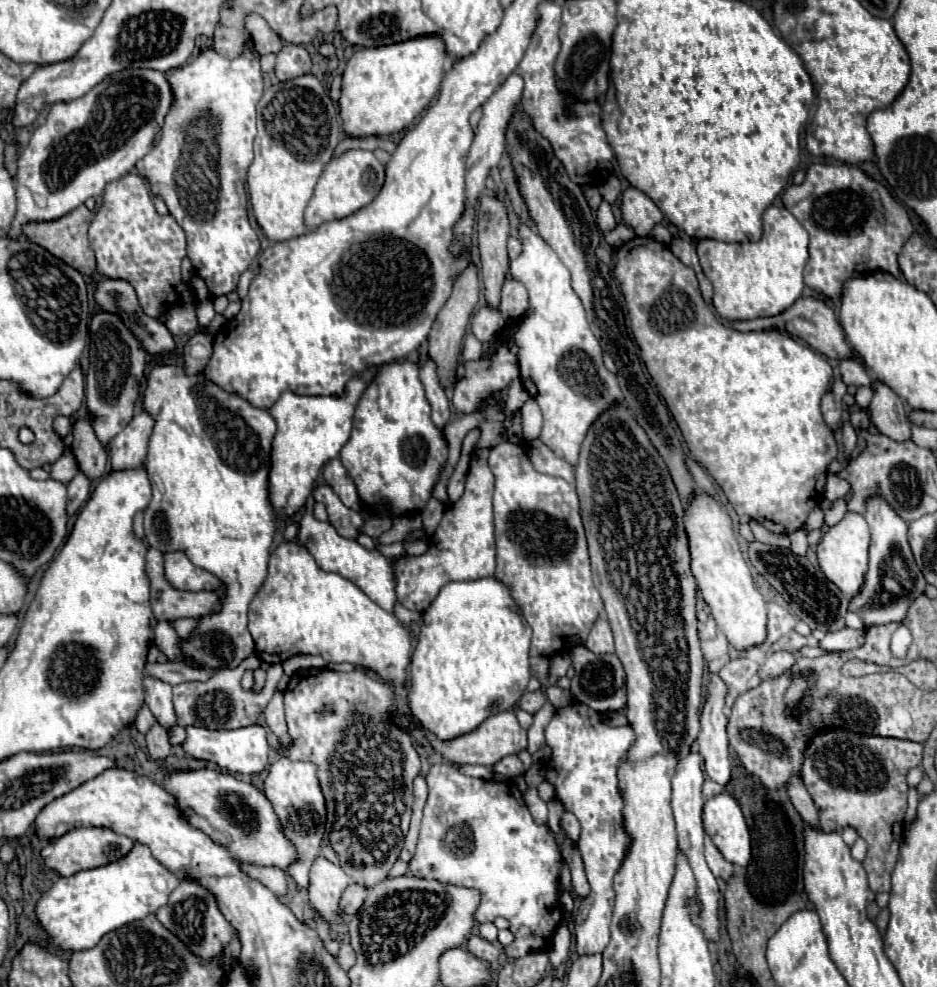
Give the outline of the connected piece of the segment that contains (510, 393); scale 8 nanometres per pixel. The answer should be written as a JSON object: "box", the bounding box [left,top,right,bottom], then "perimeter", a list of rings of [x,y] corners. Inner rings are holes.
{"box":[505,378,529,428],"perimeter":[[[517,378],[517,380],[513,380],[513,382],[509,384],[509,390],[507,390],[507,398],[505,398],[505,414],[507,414],[505,426],[507,426],[507,428],[509,428],[509,418],[511,418],[513,410],[521,408],[521,406],[527,402],[527,398],[529,398],[529,394],[527,394],[527,390],[525,390],[523,382],[521,382],[519,378]]]}

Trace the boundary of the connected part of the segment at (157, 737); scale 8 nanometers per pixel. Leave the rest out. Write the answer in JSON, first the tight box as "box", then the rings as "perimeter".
{"box":[147,724,171,760],"perimeter":[[[155,724],[149,732],[147,732],[147,748],[149,748],[149,756],[153,760],[163,760],[171,754],[171,744],[167,738],[167,732],[161,724]]]}

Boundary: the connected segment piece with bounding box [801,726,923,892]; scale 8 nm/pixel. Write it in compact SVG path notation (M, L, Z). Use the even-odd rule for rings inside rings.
M837 726L819 730L803 752L801 776L819 812L819 824L829 832L851 826L867 840L869 852L863 866L873 892L889 892L891 888L891 874L897 864L903 816L907 810L905 774L909 768L921 764L921 754L921 742L867 736Z

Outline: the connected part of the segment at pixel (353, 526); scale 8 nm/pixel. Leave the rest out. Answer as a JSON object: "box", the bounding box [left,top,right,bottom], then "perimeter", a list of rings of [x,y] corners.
{"box":[313,486,363,538],"perimeter":[[[317,486],[313,492],[317,502],[323,502],[327,506],[327,514],[329,514],[329,522],[335,526],[335,530],[345,536],[345,538],[357,538],[359,536],[359,528],[363,526],[363,518],[359,516],[359,512],[347,508],[339,496],[331,490],[331,486]]]}

